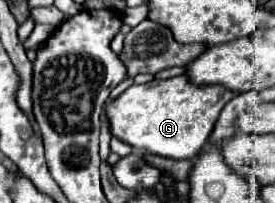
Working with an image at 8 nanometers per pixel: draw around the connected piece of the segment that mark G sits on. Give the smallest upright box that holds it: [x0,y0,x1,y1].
[105,75,235,159]

